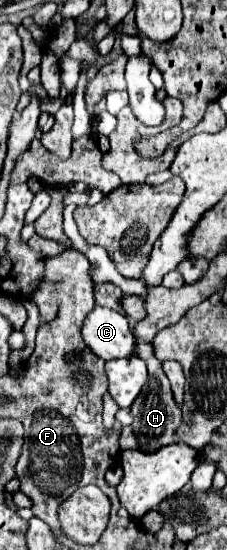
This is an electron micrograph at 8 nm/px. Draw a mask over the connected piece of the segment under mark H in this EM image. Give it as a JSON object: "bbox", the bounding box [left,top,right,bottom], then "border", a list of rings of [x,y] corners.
{"bbox":[131,338,181,452],"border":[[[135,338],[135,344],[137,344],[139,358],[143,358],[145,364],[147,364],[147,368],[149,368],[149,378],[147,378],[147,384],[143,386],[141,394],[135,398],[135,402],[131,406],[131,412],[133,412],[133,418],[135,418],[133,420],[133,430],[137,434],[137,440],[143,444],[143,450],[153,452],[153,450],[159,450],[161,446],[177,442],[175,430],[181,424],[181,410],[179,410],[179,406],[173,400],[171,386],[167,382],[163,366],[155,358],[153,344],[151,342],[143,342],[143,338]]]}

